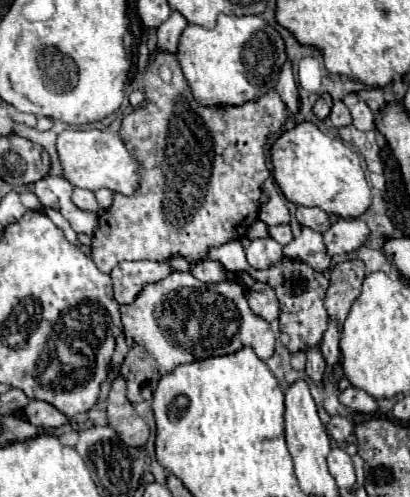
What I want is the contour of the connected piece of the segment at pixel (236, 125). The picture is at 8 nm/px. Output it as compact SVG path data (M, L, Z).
M160 49L148 59L144 95L146 105L126 115L120 127L122 141L138 161L138 191L130 197L116 193L112 205L98 217L92 239L92 261L104 273L110 273L120 261L164 261L172 255L198 259L204 257L210 247L240 239L258 217L262 183L270 177L266 167L266 141L280 131L288 117L286 103L276 89L270 89L258 101L248 101L238 107L204 107L196 103L176 53Z

